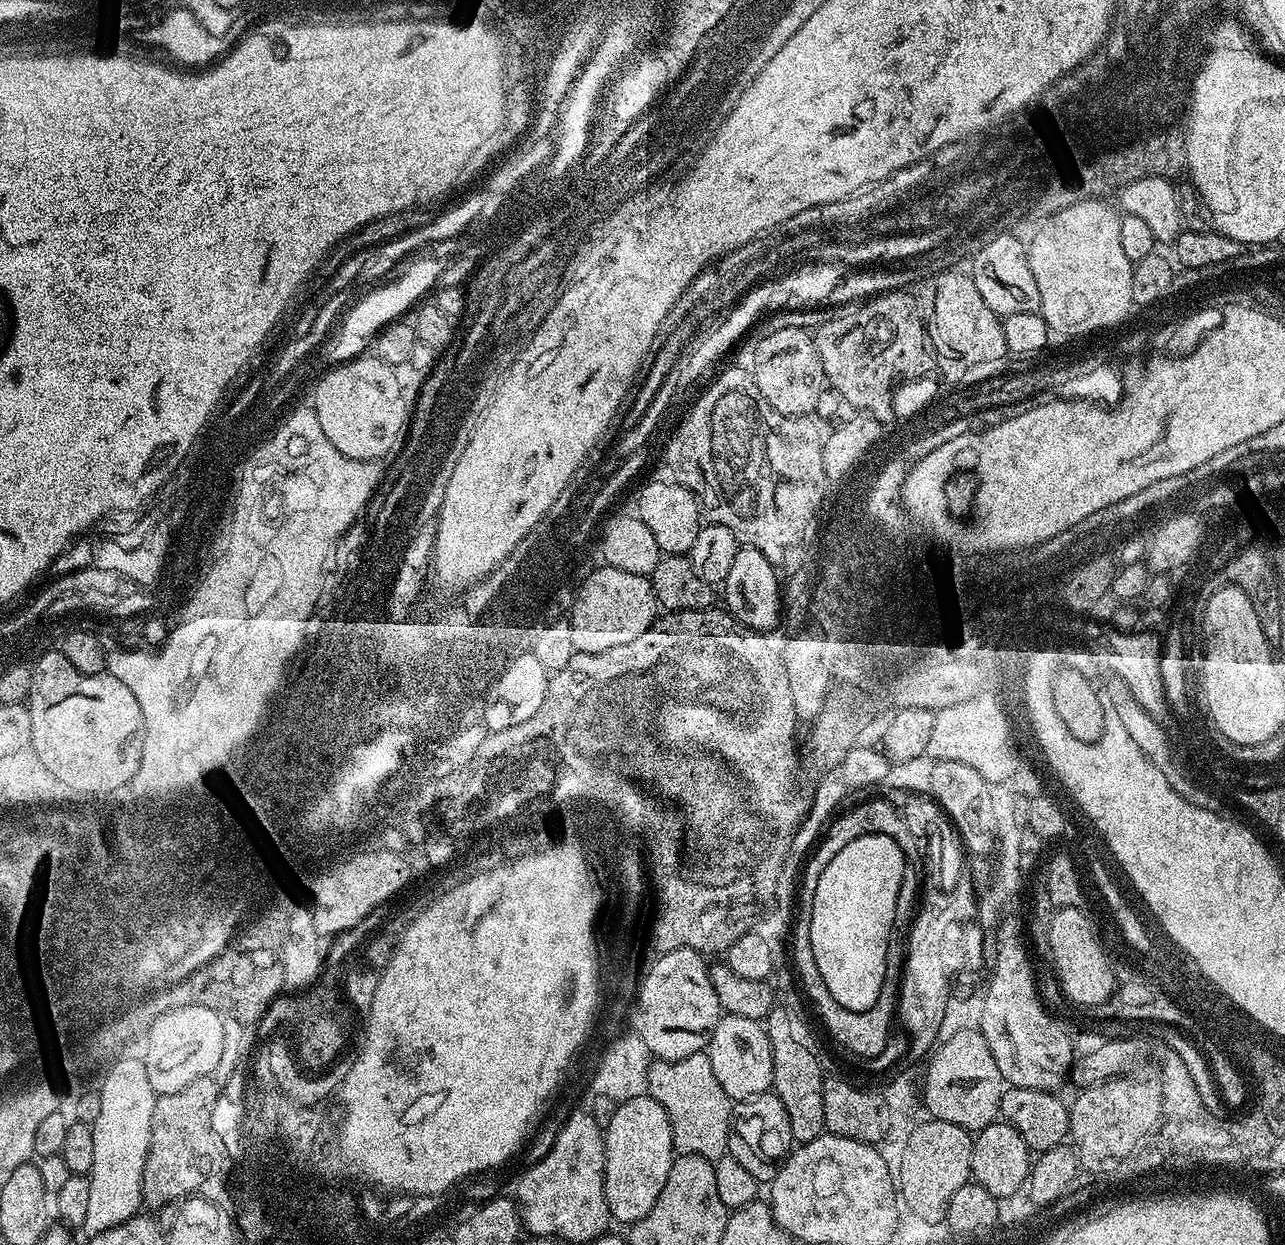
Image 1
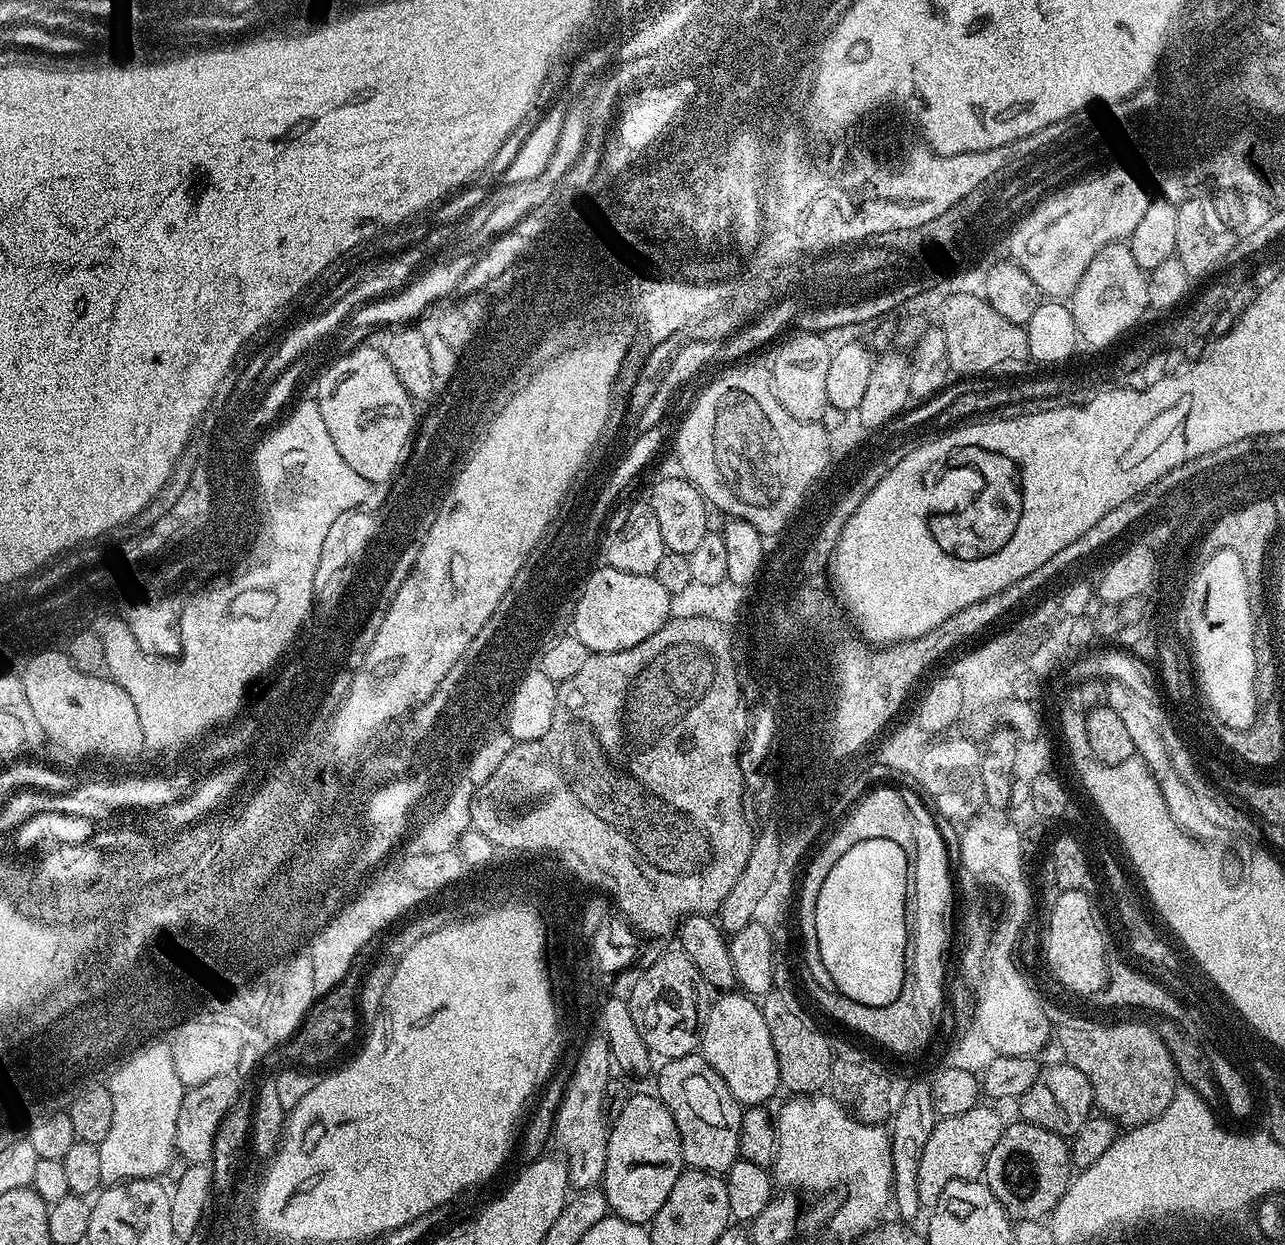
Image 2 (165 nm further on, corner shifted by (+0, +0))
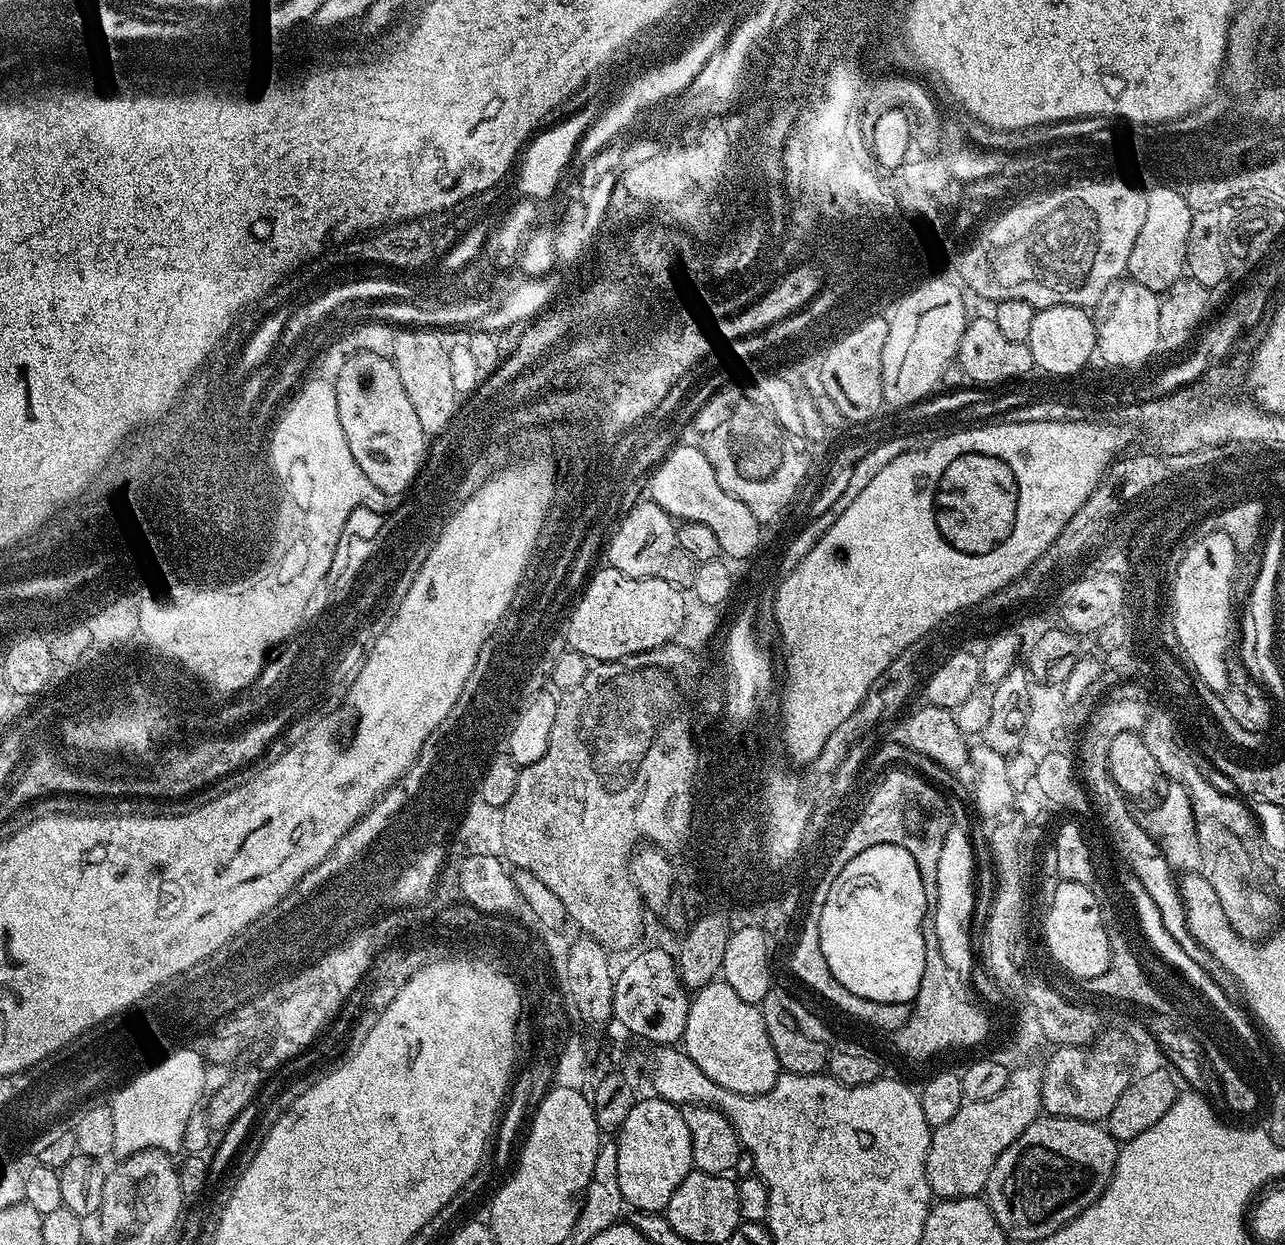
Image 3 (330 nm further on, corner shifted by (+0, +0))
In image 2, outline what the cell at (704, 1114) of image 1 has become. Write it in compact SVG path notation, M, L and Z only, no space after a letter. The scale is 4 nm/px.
M703 1054L664 1060L661 1065L660 1073L656 1076L654 1092L660 1097L666 1110L670 1110L670 1114L674 1118L674 1126L678 1126L685 1165L703 1172L717 1174L728 1172L732 1163L740 1156L740 1131L744 1117L741 1104L736 1101L734 1094L730 1094L730 1086L726 1086L726 1082L722 1082L718 1070L714 1070L714 1066L710 1066L710 1062L706 1062Z

